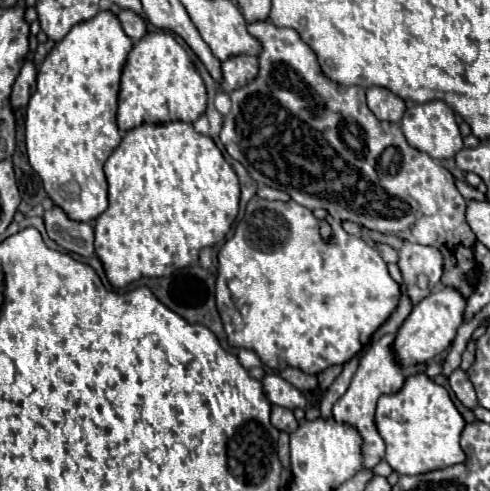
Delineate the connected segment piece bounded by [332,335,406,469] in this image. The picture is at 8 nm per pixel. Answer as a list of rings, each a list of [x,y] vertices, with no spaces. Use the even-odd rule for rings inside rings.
[[[384,335],[380,341],[374,343],[374,347],[370,347],[370,351],[360,359],[360,365],[350,381],[348,391],[334,403],[332,415],[336,421],[344,421],[350,423],[358,429],[358,433],[364,439],[364,467],[372,469],[382,461],[384,455],[384,439],[380,437],[378,429],[376,429],[376,421],[374,421],[374,413],[376,413],[376,401],[380,399],[380,395],[388,395],[388,393],[398,393],[404,387],[406,375],[402,365],[398,363],[396,351],[394,351],[394,339],[396,335]]]

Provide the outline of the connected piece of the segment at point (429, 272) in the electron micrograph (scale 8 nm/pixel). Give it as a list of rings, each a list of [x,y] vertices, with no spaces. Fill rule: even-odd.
[[[404,241],[404,247],[398,255],[398,267],[406,283],[406,293],[416,305],[440,285],[444,275],[444,255],[436,247],[410,241]]]

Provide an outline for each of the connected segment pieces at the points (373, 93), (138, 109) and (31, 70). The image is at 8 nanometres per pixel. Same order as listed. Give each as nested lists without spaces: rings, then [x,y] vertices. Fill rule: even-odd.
[[[370,87],[366,89],[366,99],[370,111],[380,119],[380,121],[392,121],[398,123],[406,111],[404,99],[394,95],[392,91],[384,87]]]
[[[168,31],[146,33],[134,43],[122,69],[118,115],[116,123],[120,131],[130,131],[142,123],[164,121],[188,121],[194,123],[206,111],[206,87],[198,71],[194,69],[186,49]]]
[[[26,61],[16,83],[14,83],[14,91],[12,91],[12,103],[14,103],[14,109],[22,107],[28,103],[30,95],[34,93],[34,83],[36,83],[36,65],[32,61]]]

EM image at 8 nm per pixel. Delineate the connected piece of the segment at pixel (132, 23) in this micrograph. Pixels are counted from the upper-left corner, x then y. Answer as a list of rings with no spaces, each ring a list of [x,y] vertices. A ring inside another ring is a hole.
[[[120,11],[118,13],[118,19],[120,19],[120,23],[122,23],[122,29],[124,29],[124,33],[132,39],[132,41],[138,41],[144,33],[146,33],[146,23],[144,23],[144,19],[140,17],[140,15],[134,15],[132,11]]]

